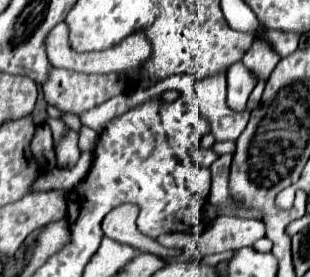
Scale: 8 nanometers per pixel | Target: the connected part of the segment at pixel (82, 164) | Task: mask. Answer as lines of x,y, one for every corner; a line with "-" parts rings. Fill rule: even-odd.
82,152
78,164
72,170
54,168
50,172
44,172
40,176
40,182
36,184
40,186
40,190
72,190
90,172
92,160
94,160
92,152

